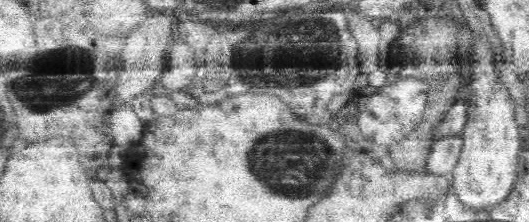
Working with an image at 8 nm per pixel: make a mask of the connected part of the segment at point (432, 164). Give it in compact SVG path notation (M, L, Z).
M445 137L434 143L427 153L425 172L432 175L450 175L459 160L462 137Z

